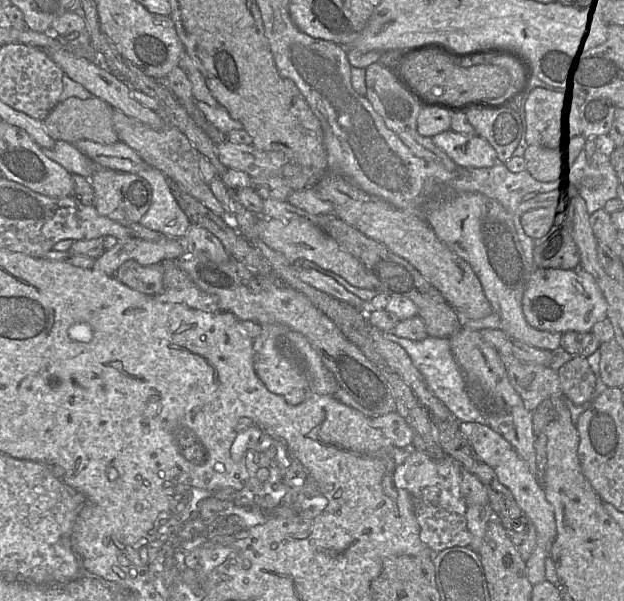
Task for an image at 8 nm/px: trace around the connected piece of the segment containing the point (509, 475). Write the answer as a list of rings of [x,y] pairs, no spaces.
[[[514,449],[507,452],[505,455],[505,461],[499,464],[494,470],[500,483],[511,491],[519,507],[536,528],[536,547],[530,558],[526,561],[528,580],[533,585],[536,585],[546,580],[546,558],[550,556],[551,547],[557,536],[554,508],[547,500],[544,487],[536,475],[531,472],[526,462],[519,457]]]

